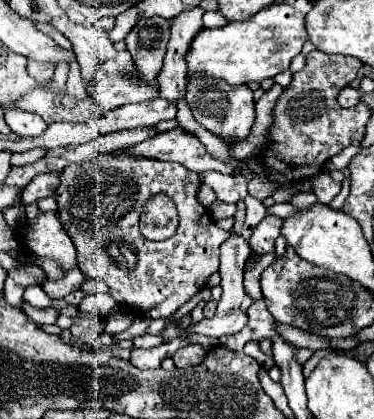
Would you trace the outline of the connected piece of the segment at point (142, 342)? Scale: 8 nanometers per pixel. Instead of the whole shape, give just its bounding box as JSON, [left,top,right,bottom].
[132,334,162,348]

